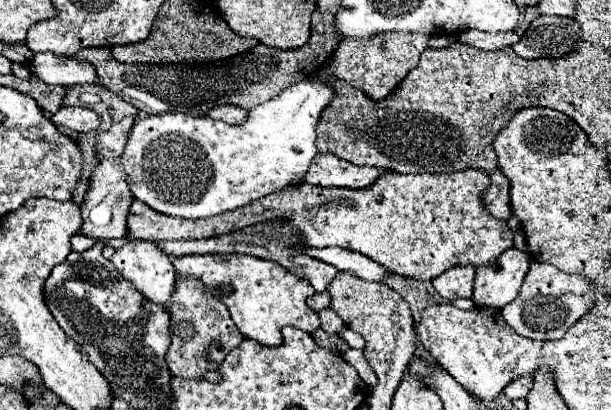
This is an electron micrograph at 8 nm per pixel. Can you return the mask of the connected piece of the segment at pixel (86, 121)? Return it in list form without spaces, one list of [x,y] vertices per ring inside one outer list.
[[[62,106],[54,116],[52,122],[56,124],[56,128],[66,130],[66,132],[94,132],[100,128],[102,120],[100,116],[90,110],[90,108],[82,108],[82,106],[74,106],[74,108],[66,108]]]

